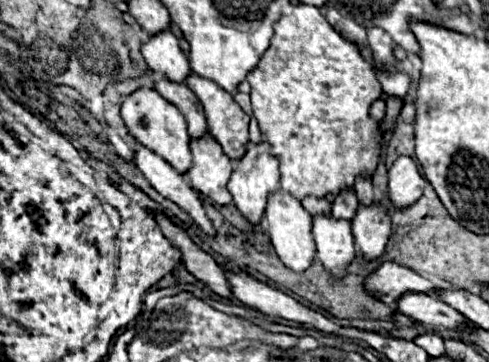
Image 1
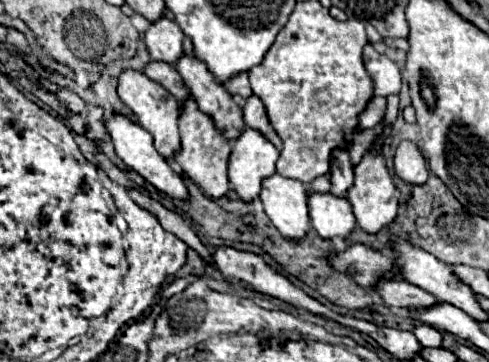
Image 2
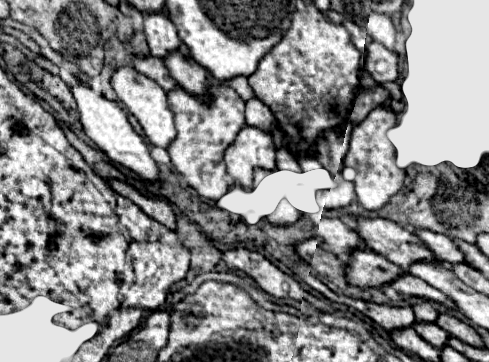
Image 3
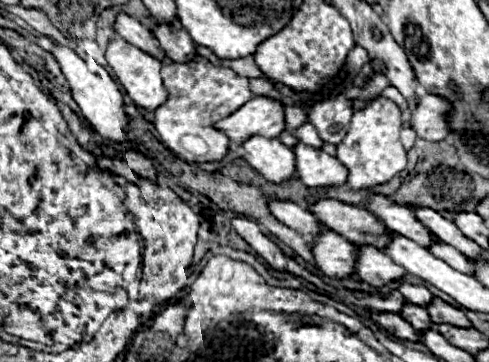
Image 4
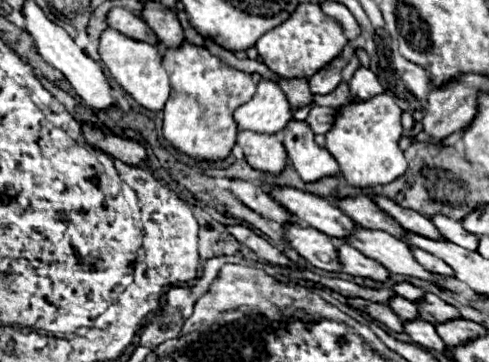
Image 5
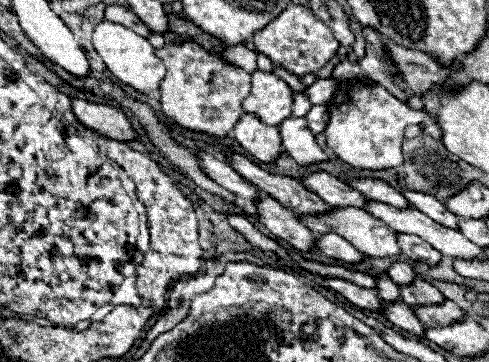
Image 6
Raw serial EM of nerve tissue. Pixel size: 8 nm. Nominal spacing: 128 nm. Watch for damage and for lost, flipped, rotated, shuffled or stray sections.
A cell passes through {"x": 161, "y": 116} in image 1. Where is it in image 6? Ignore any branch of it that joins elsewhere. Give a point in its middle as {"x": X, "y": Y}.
{"x": 132, "y": 60}

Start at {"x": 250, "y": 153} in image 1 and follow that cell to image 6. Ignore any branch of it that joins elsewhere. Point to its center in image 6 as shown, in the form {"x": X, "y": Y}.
{"x": 272, "y": 101}

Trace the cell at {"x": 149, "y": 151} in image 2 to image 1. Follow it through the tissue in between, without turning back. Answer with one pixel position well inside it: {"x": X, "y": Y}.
{"x": 171, "y": 186}

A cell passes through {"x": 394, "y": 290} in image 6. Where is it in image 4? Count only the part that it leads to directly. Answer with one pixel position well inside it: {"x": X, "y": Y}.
{"x": 418, "y": 317}

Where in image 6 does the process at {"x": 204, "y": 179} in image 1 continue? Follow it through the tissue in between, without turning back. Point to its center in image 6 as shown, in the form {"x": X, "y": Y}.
{"x": 202, "y": 94}

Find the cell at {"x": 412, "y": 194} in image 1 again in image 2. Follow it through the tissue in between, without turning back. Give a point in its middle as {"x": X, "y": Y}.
{"x": 410, "y": 166}

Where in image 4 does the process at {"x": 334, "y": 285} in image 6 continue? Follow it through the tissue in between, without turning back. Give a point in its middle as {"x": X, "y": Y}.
{"x": 398, "y": 328}

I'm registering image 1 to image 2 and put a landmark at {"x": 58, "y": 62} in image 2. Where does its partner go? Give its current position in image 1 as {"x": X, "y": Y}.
{"x": 59, "y": 60}

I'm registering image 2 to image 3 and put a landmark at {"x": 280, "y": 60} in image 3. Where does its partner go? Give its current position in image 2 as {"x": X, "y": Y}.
{"x": 282, "y": 50}

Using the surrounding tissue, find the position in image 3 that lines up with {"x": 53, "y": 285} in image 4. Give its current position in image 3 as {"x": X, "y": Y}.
{"x": 47, "y": 285}

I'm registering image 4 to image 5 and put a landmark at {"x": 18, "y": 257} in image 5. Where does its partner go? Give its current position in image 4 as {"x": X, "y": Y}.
{"x": 17, "y": 266}

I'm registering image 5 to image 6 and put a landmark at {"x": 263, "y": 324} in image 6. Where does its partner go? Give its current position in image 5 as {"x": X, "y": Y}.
{"x": 262, "y": 322}

